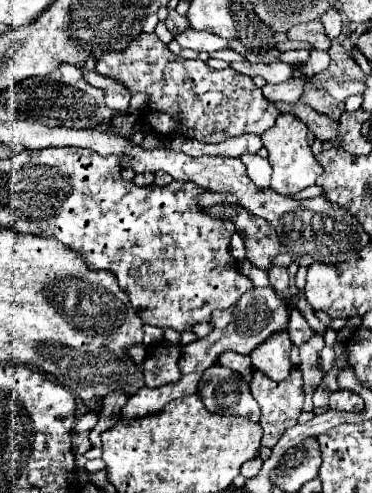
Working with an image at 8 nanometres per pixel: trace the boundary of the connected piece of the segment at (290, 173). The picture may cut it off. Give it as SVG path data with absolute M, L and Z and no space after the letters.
M286 113L280 115L276 119L276 125L270 127L264 135L262 135L262 143L268 149L268 161L272 165L272 179L270 179L270 189L274 189L276 193L284 195L284 197L292 197L298 191L302 191L304 187L312 185L318 175L322 173L320 163L314 159L312 149L308 147L306 141L308 135L308 127L294 115Z

